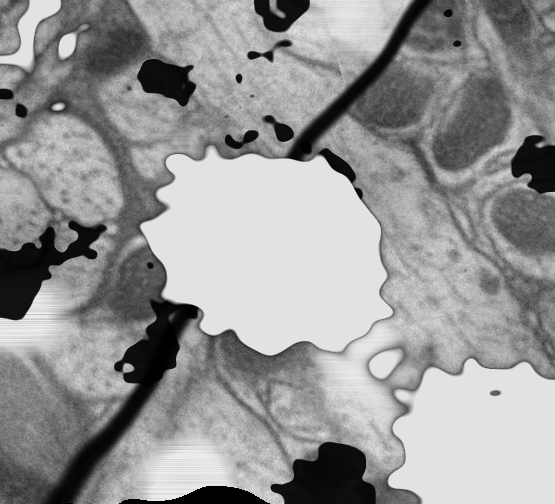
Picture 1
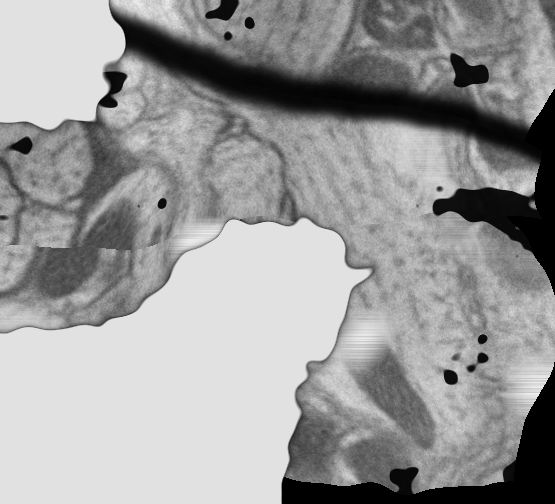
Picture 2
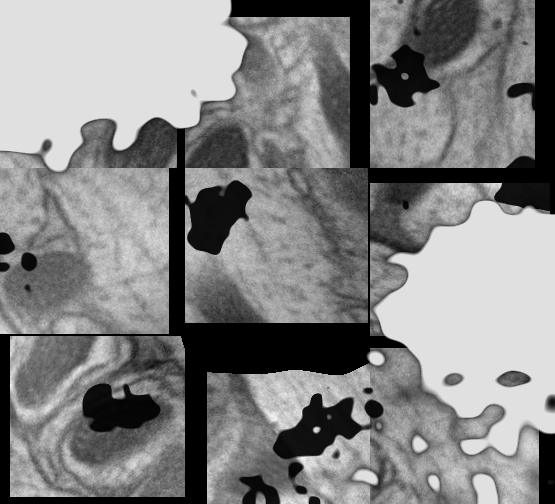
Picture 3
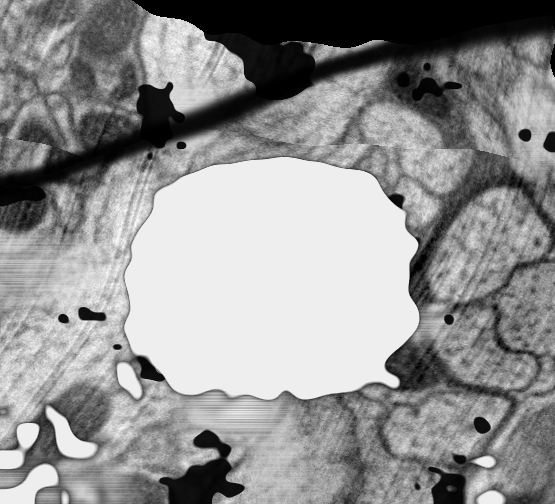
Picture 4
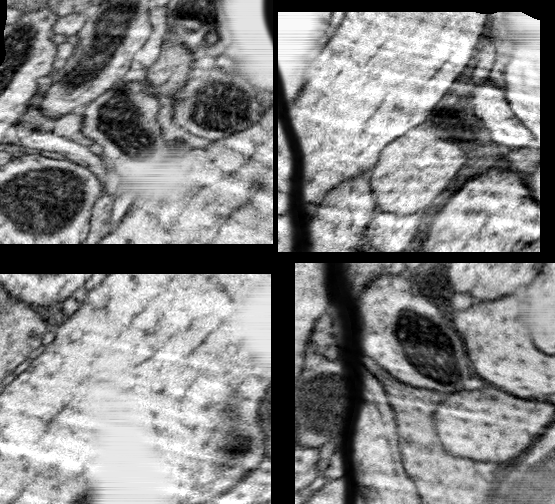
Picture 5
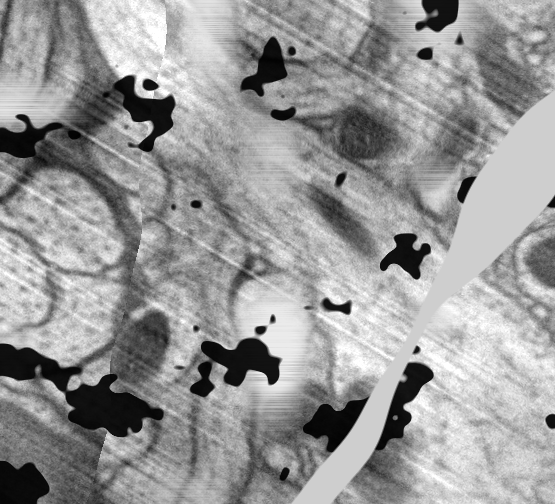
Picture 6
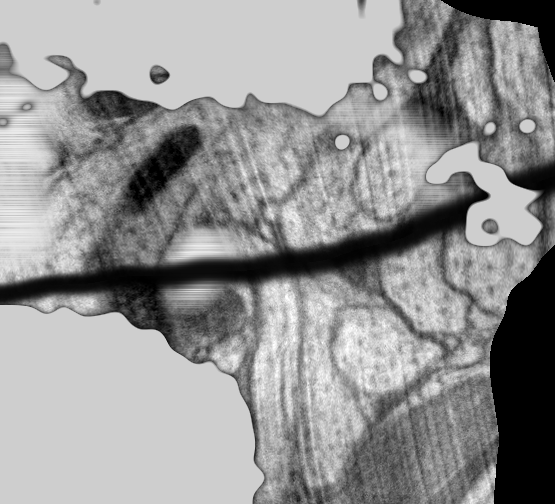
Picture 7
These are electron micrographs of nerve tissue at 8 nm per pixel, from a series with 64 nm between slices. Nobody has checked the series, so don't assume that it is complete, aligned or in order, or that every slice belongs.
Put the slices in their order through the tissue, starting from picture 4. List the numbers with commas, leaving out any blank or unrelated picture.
4, 2, 3, 1, 5, 6, 7

